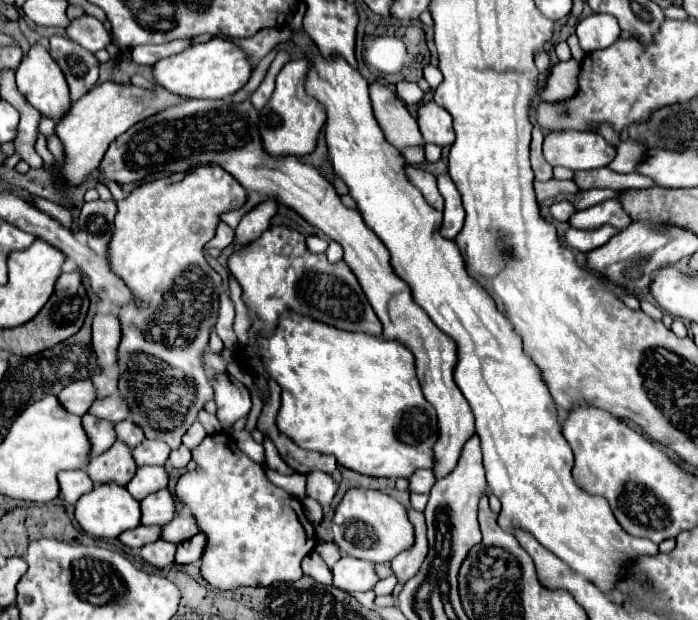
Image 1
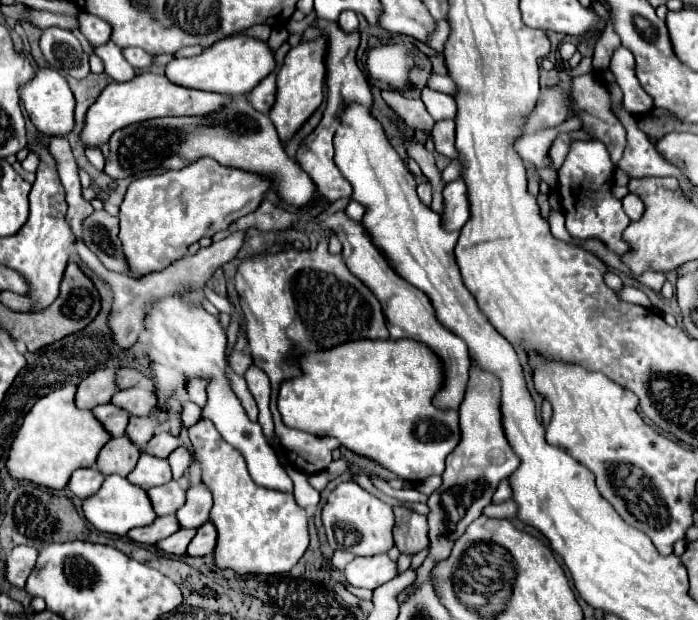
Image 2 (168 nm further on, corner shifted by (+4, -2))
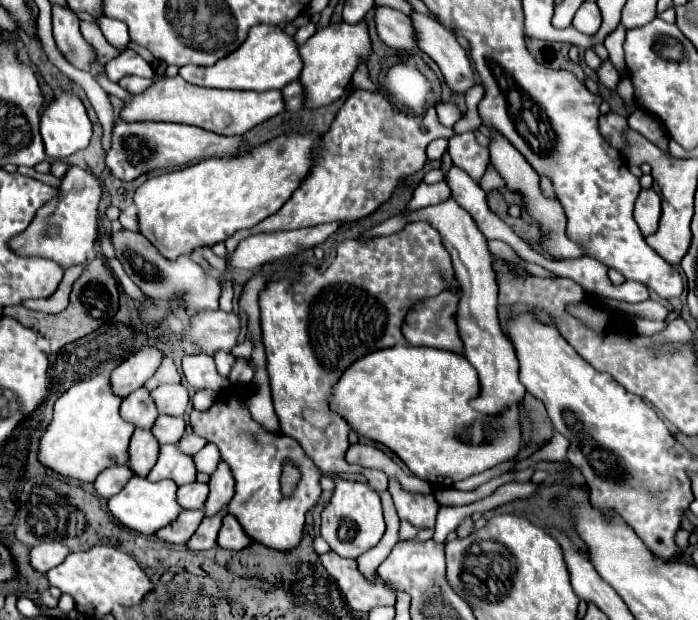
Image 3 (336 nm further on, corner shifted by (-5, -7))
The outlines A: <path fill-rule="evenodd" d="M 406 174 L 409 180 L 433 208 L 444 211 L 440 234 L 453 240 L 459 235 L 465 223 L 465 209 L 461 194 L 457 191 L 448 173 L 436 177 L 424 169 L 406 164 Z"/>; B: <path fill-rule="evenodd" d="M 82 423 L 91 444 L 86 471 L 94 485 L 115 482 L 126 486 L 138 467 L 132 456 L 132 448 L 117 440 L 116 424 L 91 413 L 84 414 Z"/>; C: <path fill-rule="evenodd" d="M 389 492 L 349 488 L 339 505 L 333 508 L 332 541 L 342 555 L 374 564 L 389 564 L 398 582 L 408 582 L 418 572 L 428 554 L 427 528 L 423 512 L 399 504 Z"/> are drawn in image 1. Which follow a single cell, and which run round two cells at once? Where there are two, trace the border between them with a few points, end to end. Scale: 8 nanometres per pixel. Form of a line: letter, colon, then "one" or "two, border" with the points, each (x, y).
A: two, border (437, 177), (436, 184), (438, 192), (443, 198), (444, 210)
B: two, border (117, 440), (97, 456), (90, 457)
C: two, border (408, 506), (406, 515), (413, 527), (414, 538), (411, 544), (402, 549), (389, 564)

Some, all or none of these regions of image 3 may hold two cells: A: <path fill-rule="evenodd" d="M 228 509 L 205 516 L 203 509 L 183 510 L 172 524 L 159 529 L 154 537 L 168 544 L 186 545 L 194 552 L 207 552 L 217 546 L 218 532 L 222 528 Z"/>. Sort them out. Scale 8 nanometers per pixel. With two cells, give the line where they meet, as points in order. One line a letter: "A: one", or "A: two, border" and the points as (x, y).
A: two, border (204, 515), (195, 530), (186, 544)

